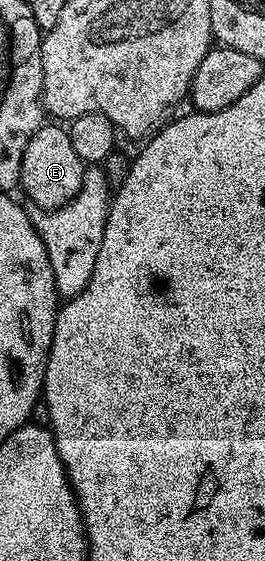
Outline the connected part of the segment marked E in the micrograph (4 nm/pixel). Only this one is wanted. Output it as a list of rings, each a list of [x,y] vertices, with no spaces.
[[[47,122],[37,130],[37,134],[33,134],[33,138],[29,138],[29,146],[25,146],[18,187],[23,188],[24,194],[35,203],[36,209],[60,208],[81,190],[84,171],[82,158],[77,150],[73,150],[70,131],[58,123]]]

